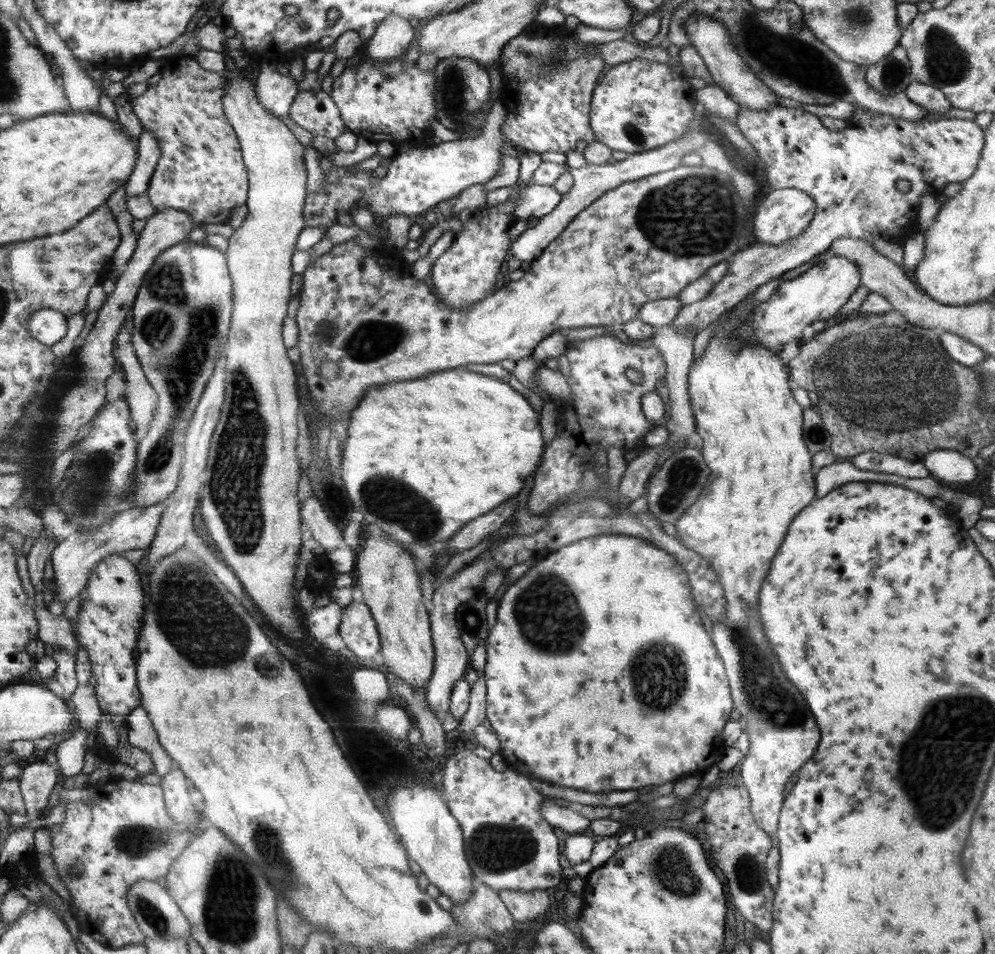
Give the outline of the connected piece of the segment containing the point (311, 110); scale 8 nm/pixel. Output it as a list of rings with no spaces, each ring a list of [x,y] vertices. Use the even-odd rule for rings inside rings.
[[[323,90],[299,92],[292,102],[289,117],[314,137],[335,140],[347,130],[339,109]]]

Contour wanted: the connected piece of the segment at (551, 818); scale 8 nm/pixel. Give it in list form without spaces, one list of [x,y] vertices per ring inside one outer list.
[[[543,798],[541,804],[542,818],[552,827],[562,829],[568,833],[585,834],[588,833],[590,820],[581,816],[578,812],[573,812],[570,807],[562,807]]]

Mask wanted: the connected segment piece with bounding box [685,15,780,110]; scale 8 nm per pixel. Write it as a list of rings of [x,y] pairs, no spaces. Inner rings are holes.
[[[690,15],[685,20],[685,32],[696,52],[704,59],[716,86],[724,90],[736,104],[752,110],[766,110],[773,106],[780,106],[780,98],[750,71],[744,60],[741,60],[723,24],[715,22],[706,15]]]

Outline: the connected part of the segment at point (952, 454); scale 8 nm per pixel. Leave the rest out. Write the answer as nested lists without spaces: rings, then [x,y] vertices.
[[[936,450],[928,452],[923,464],[942,484],[968,486],[976,478],[976,468],[971,458],[962,456],[956,450]]]

